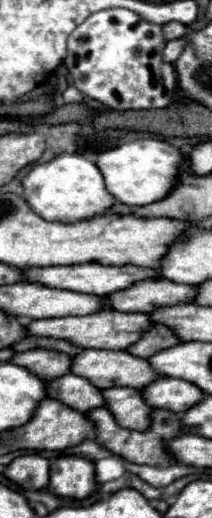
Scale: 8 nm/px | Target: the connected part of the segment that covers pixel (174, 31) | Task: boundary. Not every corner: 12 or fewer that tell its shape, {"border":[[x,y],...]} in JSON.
{"border":[[172,21],[164,25],[164,39],[182,37],[188,27]]}

